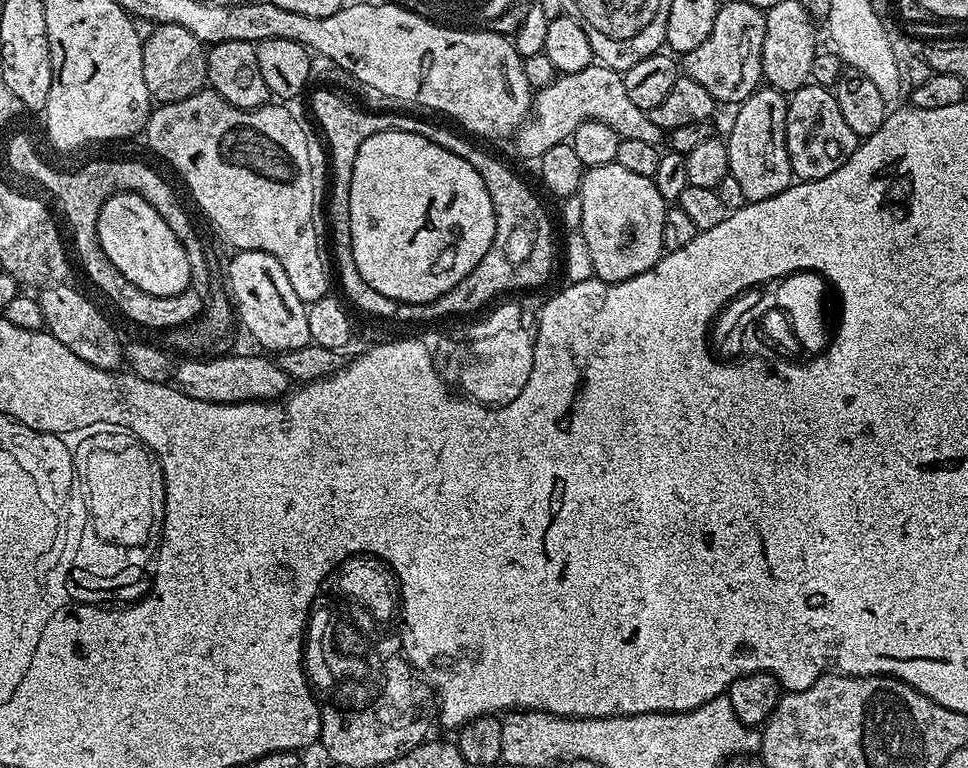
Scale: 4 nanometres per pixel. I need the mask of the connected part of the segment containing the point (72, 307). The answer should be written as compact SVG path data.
M57 282L51 286L39 289L38 299L44 315L43 327L51 332L62 346L74 350L82 362L90 362L90 366L101 368L107 372L119 369L124 364L124 344L118 333L112 329L112 324L96 309L92 300L87 300L76 288L71 288L68 282Z

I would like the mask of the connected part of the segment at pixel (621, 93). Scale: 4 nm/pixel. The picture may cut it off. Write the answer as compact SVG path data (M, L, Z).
M594 62L586 70L563 73L559 75L550 86L539 89L532 101L532 110L527 120L516 129L514 141L516 140L516 152L520 156L532 162L539 161L539 158L551 146L565 143L571 139L574 130L586 120L596 120L606 122L611 128L624 138L637 139L640 142L647 142L650 145L661 147L663 140L665 143L666 132L650 121L648 114L631 101L624 82L623 75L604 65Z

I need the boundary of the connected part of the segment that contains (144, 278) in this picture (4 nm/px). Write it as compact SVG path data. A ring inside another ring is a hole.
M116 192L102 206L98 214L98 242L134 286L138 290L146 290L146 294L155 296L168 296L182 294L188 290L191 282L191 270L186 250L183 249L182 242L175 237L174 230L166 226L162 214L133 192Z

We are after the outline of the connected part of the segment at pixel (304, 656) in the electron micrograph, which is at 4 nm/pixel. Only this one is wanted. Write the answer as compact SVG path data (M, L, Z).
M367 546L356 552L343 552L340 555L340 560L336 560L332 564L332 568L324 571L324 576L318 577L315 589L310 592L308 600L308 608L305 608L305 615L300 623L300 666L301 675L306 681L306 690L310 690L310 694L316 697L316 704L320 707L320 717L325 717L328 712L332 712L332 717L340 720L340 728L343 732L360 732L363 728L374 727L376 725L377 712L382 711L383 699L387 695L388 687L388 667L390 664L404 664L406 668L414 669L412 655L407 650L407 635L408 635L408 619L407 619L407 602L408 595L404 589L404 575L402 570L389 560L388 557L382 557L380 552L374 552L368 549Z

